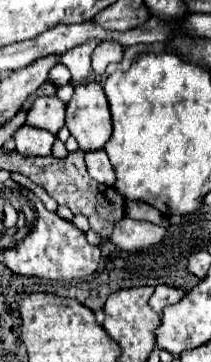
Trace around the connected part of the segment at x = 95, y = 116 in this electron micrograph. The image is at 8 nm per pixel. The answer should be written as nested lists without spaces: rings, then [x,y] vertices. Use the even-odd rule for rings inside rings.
[[[88,82],[74,88],[72,100],[66,104],[66,128],[70,130],[70,134],[76,138],[84,152],[104,148],[108,138],[112,136],[112,118],[104,88],[98,82]]]

